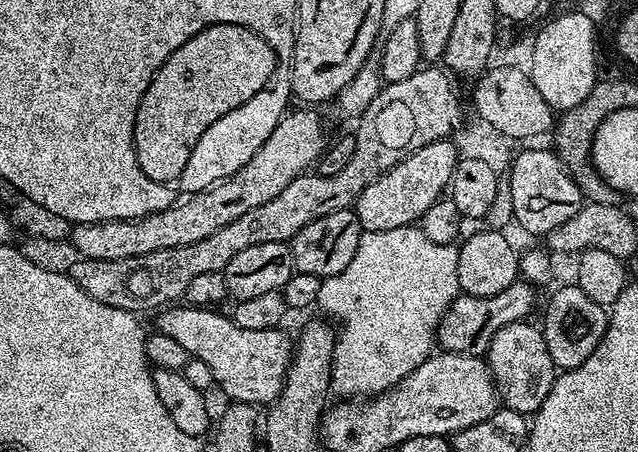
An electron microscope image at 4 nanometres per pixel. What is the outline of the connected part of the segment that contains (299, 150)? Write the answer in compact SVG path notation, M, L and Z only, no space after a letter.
M302 109L306 111L287 110L281 121L272 129L272 137L252 153L252 158L246 164L240 165L233 173L225 176L218 183L211 185L203 191L187 194L179 198L168 209L160 209L151 215L145 215L139 219L113 219L112 221L100 221L99 223L80 223L69 232L68 242L83 259L95 259L96 261L120 261L124 257L144 257L144 253L156 253L160 249L176 249L180 245L193 245L195 241L202 241L204 237L210 237L216 233L216 229L224 229L236 221L236 217L257 209L259 205L265 205L277 197L282 190L288 189L288 185L298 175L305 175L310 167L322 155L326 147L326 131L318 120L317 110Z

